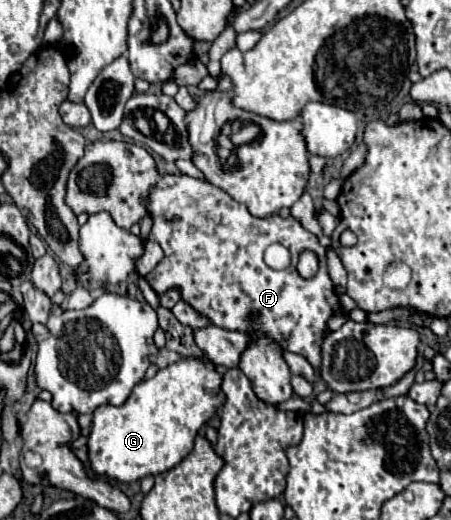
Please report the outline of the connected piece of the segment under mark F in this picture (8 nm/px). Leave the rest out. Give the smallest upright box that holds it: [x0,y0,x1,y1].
[146,174,340,368]

